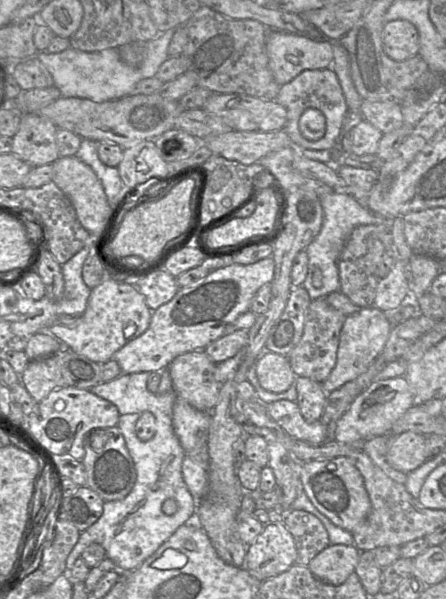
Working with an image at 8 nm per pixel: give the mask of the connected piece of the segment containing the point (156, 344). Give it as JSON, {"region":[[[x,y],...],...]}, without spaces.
{"region":[[[272,256],[248,265],[233,263],[212,271],[192,285],[179,288],[169,302],[152,311],[145,332],[129,341],[111,359],[116,360],[122,374],[152,373],[166,369],[179,355],[204,350],[213,341],[230,333],[236,319],[250,310],[256,291],[272,282],[274,269]]]}

